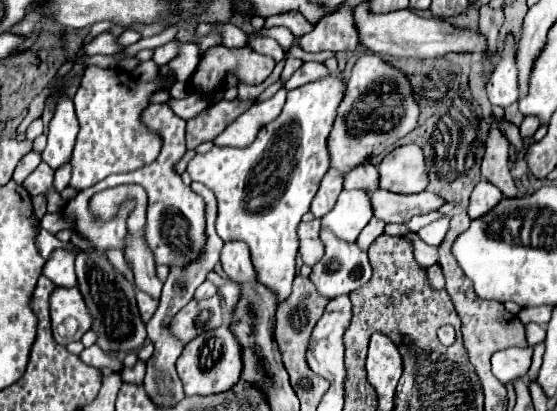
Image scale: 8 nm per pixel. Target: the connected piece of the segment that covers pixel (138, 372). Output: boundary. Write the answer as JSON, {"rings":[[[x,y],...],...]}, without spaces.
{"rings":[[[138,360],[132,368],[124,368],[124,370],[122,370],[122,380],[124,380],[124,382],[142,384],[142,380],[144,380],[144,368],[146,368],[146,364],[144,364],[142,360]]]}

